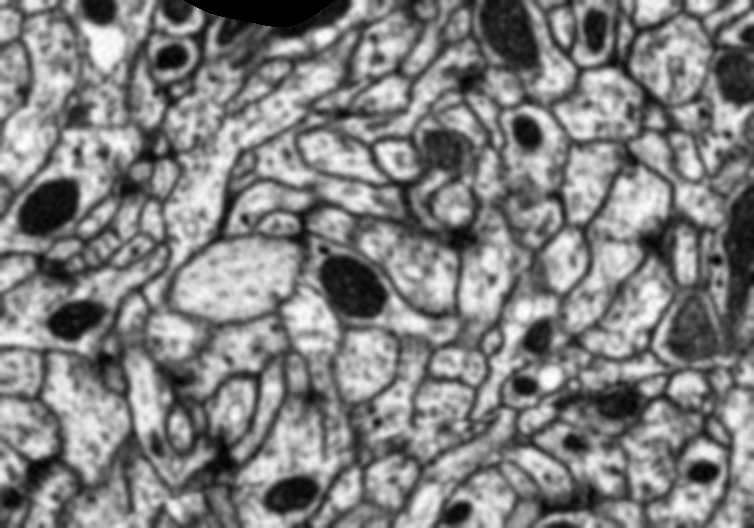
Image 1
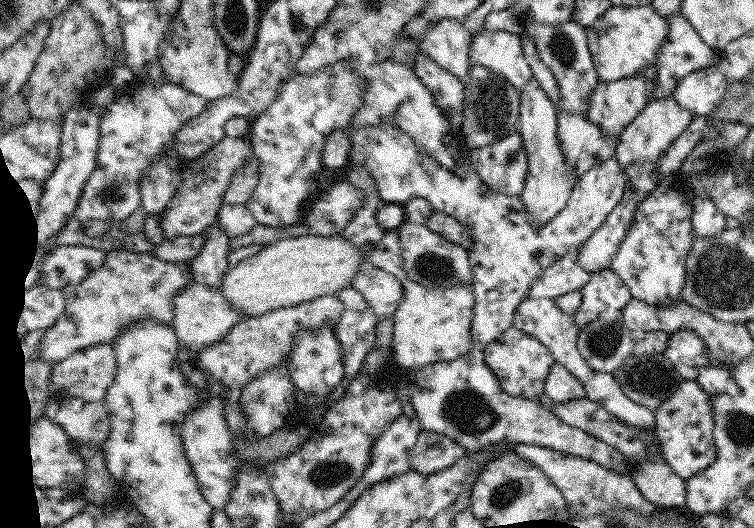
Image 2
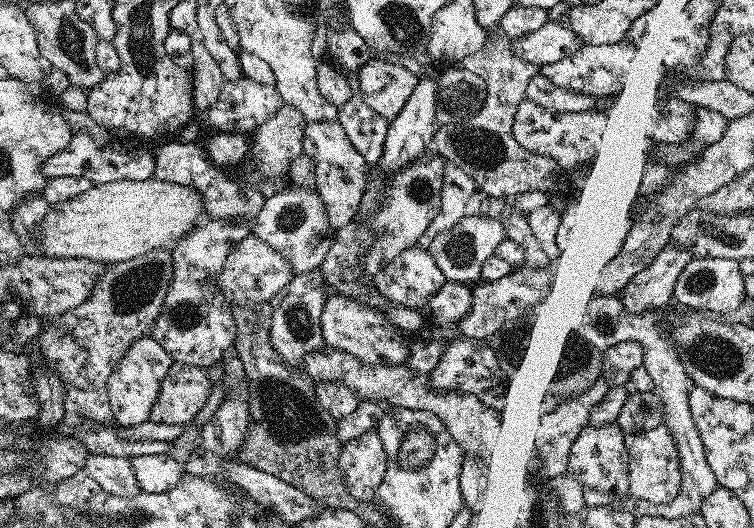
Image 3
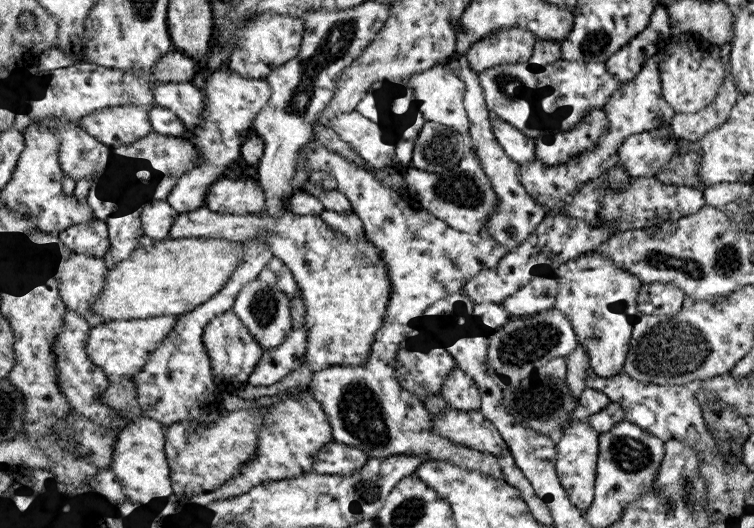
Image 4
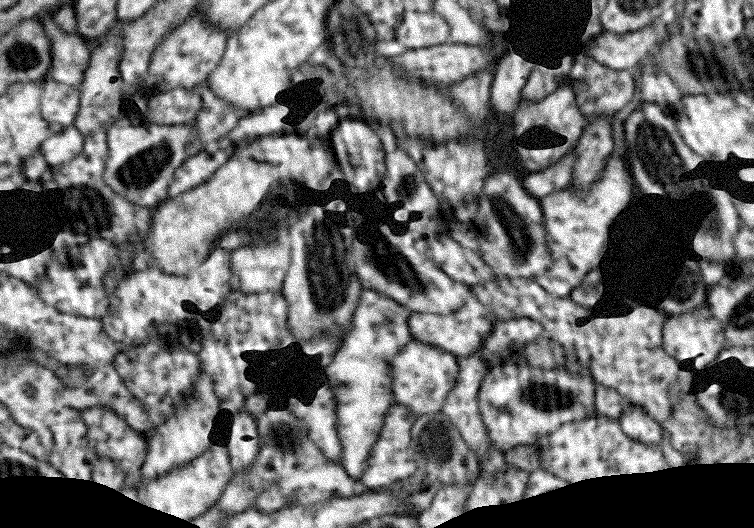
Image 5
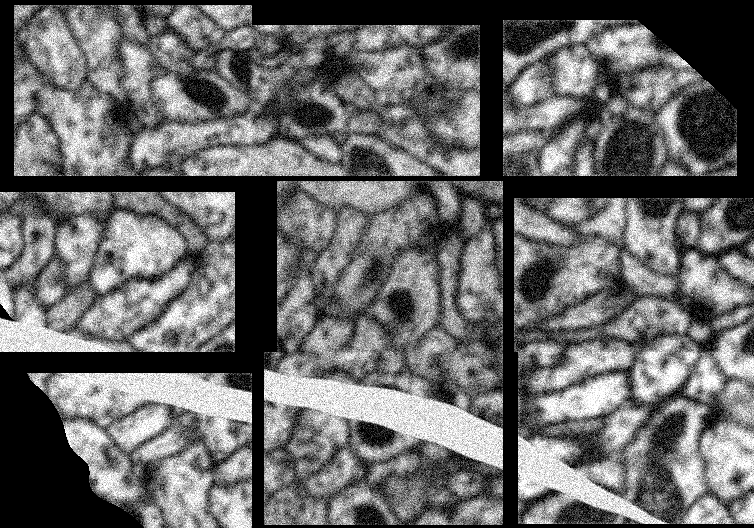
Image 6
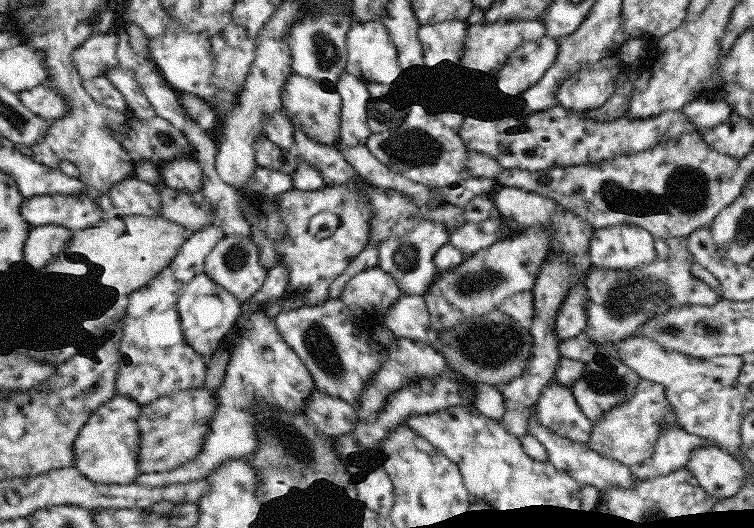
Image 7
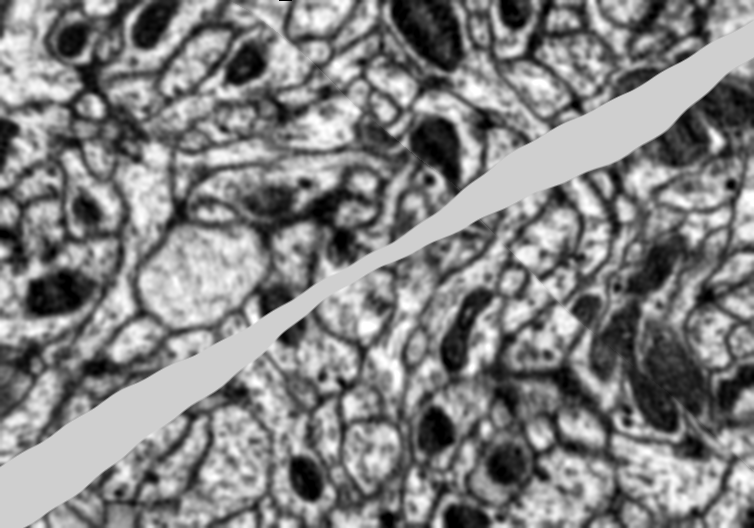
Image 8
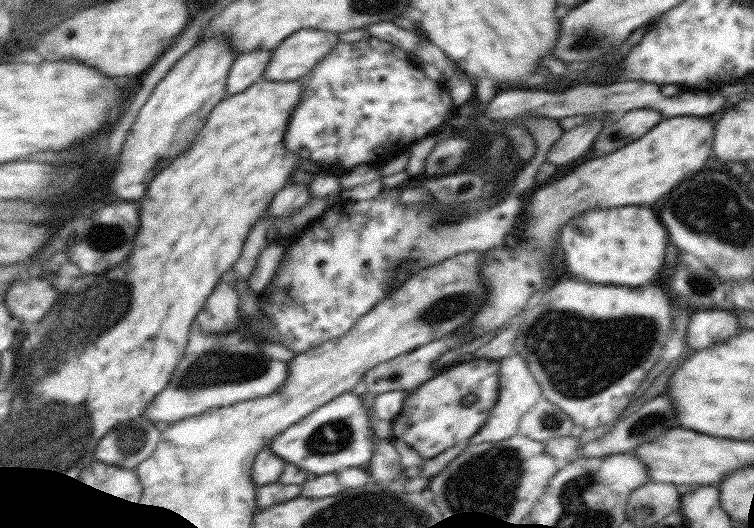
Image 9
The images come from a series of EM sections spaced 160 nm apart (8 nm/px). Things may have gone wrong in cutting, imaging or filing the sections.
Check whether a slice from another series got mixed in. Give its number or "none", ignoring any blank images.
9

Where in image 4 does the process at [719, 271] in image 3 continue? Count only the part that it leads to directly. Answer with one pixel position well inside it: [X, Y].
[666, 299]

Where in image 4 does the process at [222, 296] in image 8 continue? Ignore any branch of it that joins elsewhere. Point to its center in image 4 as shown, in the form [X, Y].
[174, 277]

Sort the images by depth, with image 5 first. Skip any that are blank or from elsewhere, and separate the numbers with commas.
5, 6, 8, 1, 2, 4, 7, 3

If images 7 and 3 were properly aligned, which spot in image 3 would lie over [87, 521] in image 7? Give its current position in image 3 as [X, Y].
[111, 459]

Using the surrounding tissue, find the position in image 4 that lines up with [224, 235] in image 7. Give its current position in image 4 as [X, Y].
[260, 262]

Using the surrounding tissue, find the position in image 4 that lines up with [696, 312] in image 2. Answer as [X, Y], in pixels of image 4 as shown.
[634, 369]

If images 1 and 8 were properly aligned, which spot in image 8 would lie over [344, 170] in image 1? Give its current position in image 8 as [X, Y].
[296, 168]

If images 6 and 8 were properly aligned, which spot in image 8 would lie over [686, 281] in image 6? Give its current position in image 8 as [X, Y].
[515, 90]

